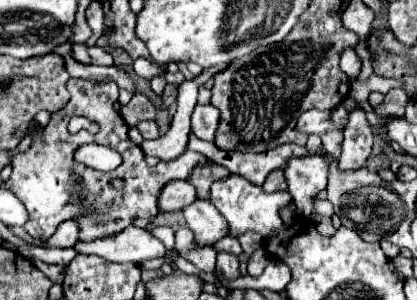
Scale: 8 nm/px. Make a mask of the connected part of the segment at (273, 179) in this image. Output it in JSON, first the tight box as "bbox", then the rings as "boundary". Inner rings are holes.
{"bbox":[262,170,286,192],"boundary":[[[272,170],[272,174],[268,174],[268,178],[264,180],[262,188],[266,192],[276,192],[276,190],[286,190],[286,178],[282,174],[282,170]]]}

